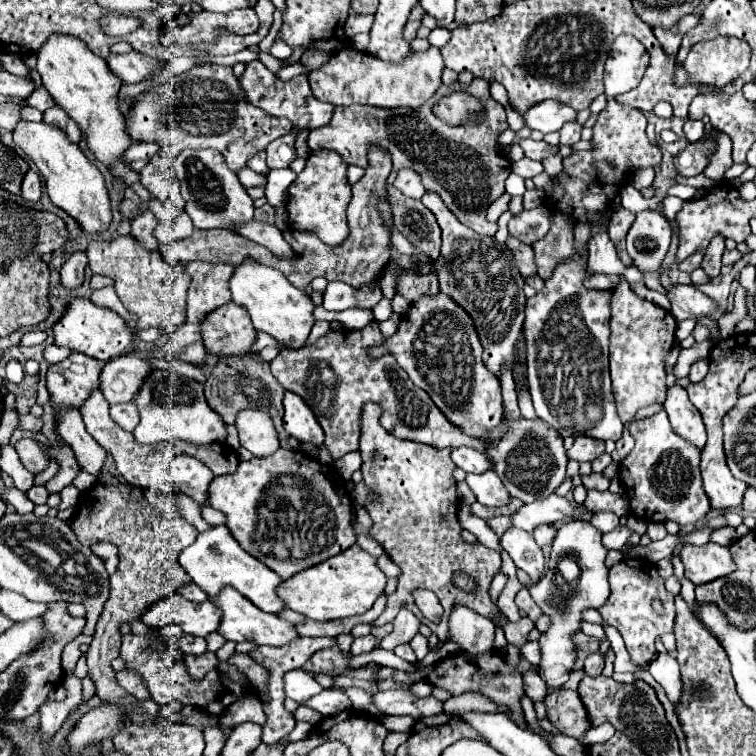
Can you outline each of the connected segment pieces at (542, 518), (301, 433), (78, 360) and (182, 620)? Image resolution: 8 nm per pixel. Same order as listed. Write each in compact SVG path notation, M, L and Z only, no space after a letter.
M549 496L547 500L537 500L535 504L525 504L511 518L515 520L517 528L531 532L533 528L547 524L547 522L581 518L585 512L587 512L587 508L583 504L575 504L563 496Z
M285 392L283 406L285 406L283 424L285 424L287 434L299 442L309 442L309 444L321 446L323 430L319 428L319 422L315 420L311 408L307 408L307 404L303 404L303 400L291 392Z
M71 352L67 360L49 366L47 390L51 394L51 406L55 412L55 430L57 414L61 408L79 410L91 396L91 392L99 388L99 374L103 366L103 362L91 360L89 356L83 356L79 352Z
M181 594L159 600L143 616L141 622L149 628L163 628L167 624L177 624L185 634L207 636L219 628L223 612L211 602L195 604L185 600Z

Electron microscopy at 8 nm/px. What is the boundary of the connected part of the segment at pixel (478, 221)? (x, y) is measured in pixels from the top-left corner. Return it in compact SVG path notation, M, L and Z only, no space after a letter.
M475 78L467 86L467 90L483 102L487 122L475 122L459 128L447 126L433 114L431 102L425 102L419 108L335 108L331 122L323 128L315 128L309 134L309 148L333 150L347 164L355 164L361 168L369 166L367 150L371 146L385 148L391 154L395 172L403 168L415 170L421 176L425 190L435 192L461 224L475 230L477 234L495 236L499 226L487 222L485 216L487 208L505 192L505 180L511 174L511 160L507 158L507 154L497 150L497 136L509 126L505 108L489 94L487 80Z

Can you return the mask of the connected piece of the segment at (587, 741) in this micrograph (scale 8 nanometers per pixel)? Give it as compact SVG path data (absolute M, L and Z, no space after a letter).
M605 722L605 724L601 724L601 726L591 728L591 730L585 734L583 746L591 746L591 744L605 742L605 740L609 740L613 734L615 734L615 728L613 728L609 722Z

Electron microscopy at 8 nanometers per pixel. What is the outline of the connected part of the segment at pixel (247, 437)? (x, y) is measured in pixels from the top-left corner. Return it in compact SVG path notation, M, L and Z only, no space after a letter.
M243 410L237 416L239 442L255 458L267 458L279 450L279 438L271 418L265 412Z

